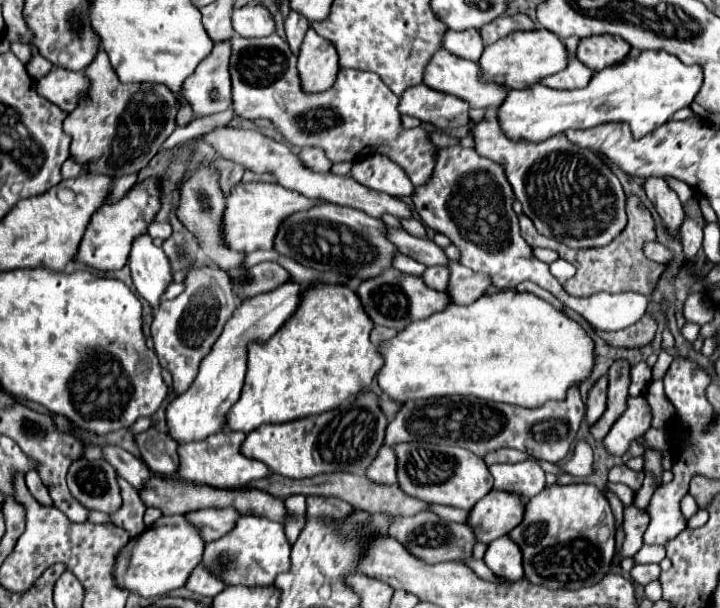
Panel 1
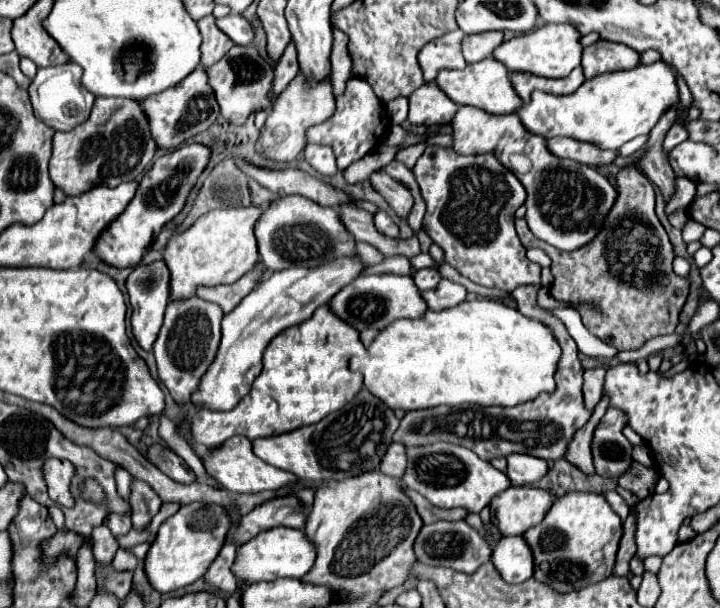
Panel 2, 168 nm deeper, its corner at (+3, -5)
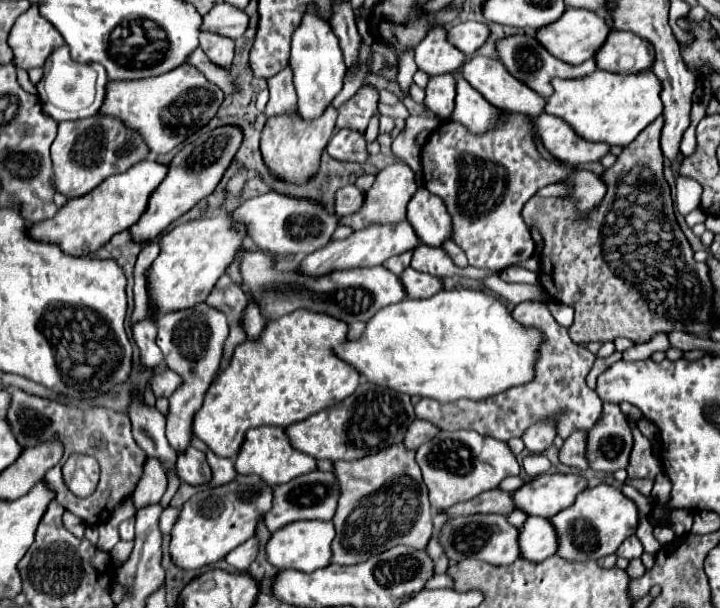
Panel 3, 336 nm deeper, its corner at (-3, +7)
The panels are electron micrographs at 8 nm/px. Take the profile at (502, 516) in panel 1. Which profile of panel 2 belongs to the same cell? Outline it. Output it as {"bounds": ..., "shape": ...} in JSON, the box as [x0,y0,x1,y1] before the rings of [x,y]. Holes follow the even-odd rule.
{"bounds":[490,486,554,536],"shape":[[[510,486],[490,502],[492,524],[502,536],[520,536],[540,524],[552,502],[554,494],[548,490]]]}

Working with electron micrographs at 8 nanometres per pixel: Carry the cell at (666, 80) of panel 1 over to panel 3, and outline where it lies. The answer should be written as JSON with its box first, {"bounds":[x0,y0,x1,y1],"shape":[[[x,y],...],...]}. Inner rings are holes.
{"bounds":[544,70,662,148],"shape":[[[596,70],[586,78],[556,78],[552,86],[554,94],[548,98],[544,112],[562,118],[578,136],[590,142],[626,148],[658,114],[662,114],[662,88],[652,70],[640,74],[610,74]]]}

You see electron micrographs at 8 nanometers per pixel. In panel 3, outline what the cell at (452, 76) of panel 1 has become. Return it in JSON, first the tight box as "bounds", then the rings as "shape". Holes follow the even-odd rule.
{"bounds":[462,56,546,116],"shape":[[[476,56],[472,58],[470,62],[466,62],[462,66],[462,74],[464,78],[496,108],[500,110],[506,110],[506,112],[520,112],[520,114],[526,114],[526,116],[538,116],[542,110],[544,110],[544,104],[546,104],[546,98],[538,96],[534,90],[530,90],[528,86],[524,86],[522,82],[518,82],[506,68],[500,60],[492,60],[492,58],[486,58],[486,56]]]}

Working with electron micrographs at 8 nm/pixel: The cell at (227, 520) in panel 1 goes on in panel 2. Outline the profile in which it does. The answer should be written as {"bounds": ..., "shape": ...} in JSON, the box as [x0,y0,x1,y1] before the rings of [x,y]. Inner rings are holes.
{"bounds":[226,496,308,544],"shape":[[[296,496],[274,498],[256,506],[250,514],[240,516],[238,526],[230,526],[226,536],[226,544],[244,544],[254,538],[260,530],[274,528],[274,526],[288,526],[288,528],[304,528],[308,518],[308,510],[298,502]]]}

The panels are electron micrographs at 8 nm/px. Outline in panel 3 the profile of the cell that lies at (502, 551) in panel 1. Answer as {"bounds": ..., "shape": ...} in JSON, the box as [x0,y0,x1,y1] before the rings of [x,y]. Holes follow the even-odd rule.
{"bounds":[520,516,558,562],"shape":[[[530,516],[520,528],[520,548],[522,556],[534,562],[542,562],[548,556],[554,556],[558,550],[558,534],[546,518]]]}

